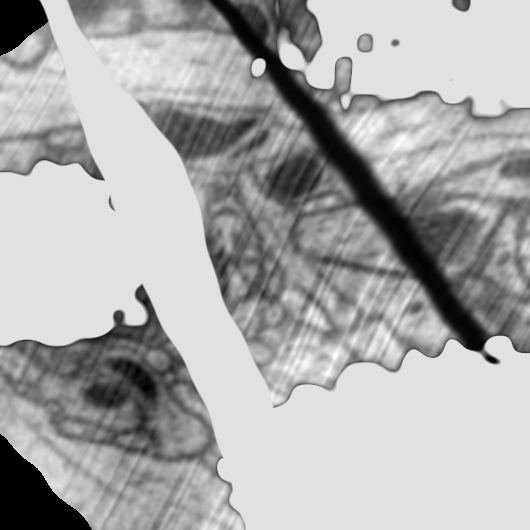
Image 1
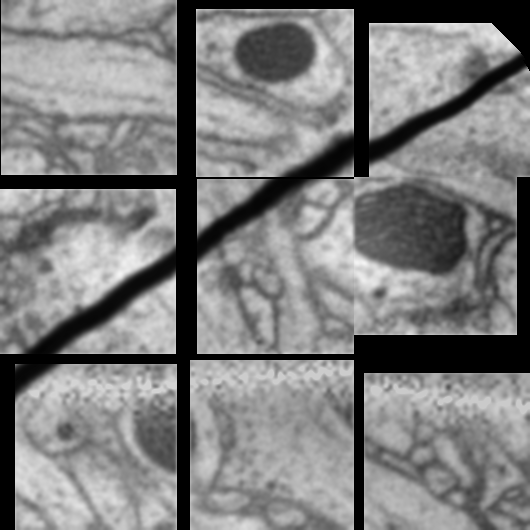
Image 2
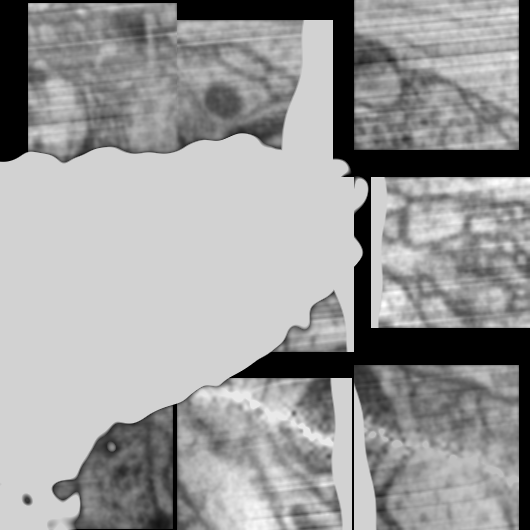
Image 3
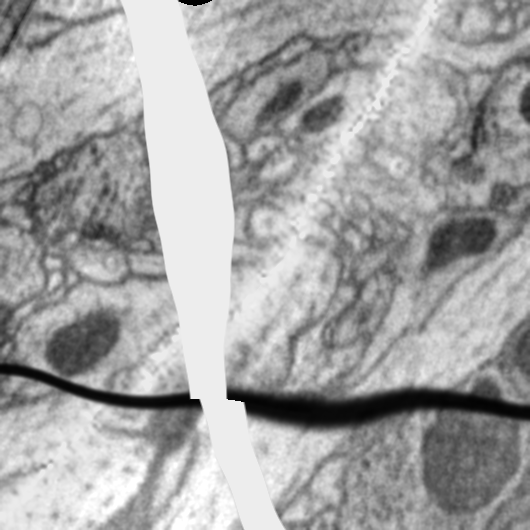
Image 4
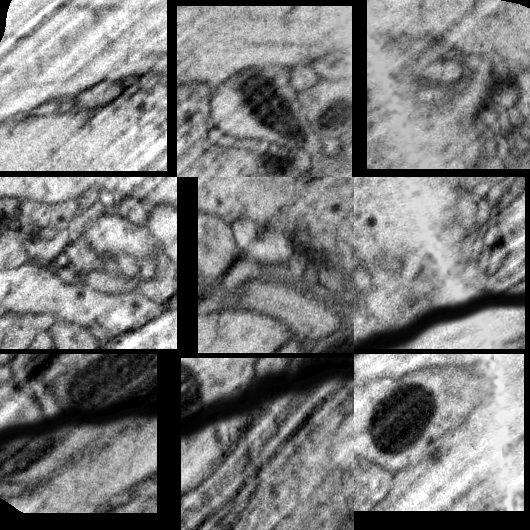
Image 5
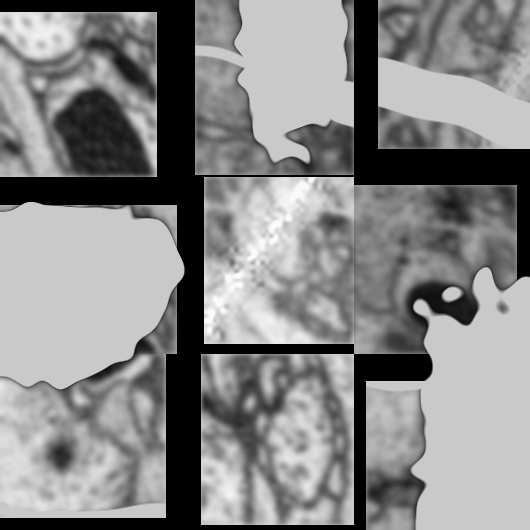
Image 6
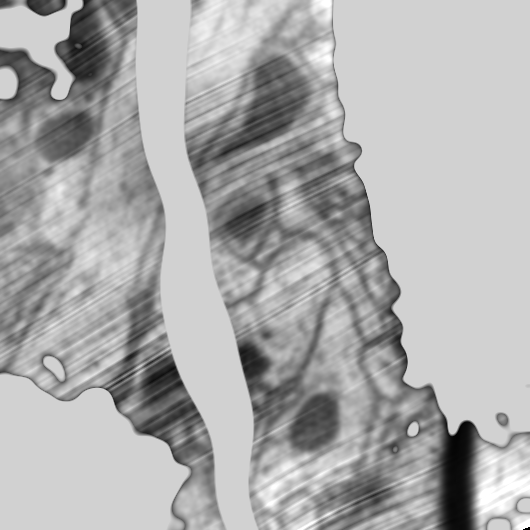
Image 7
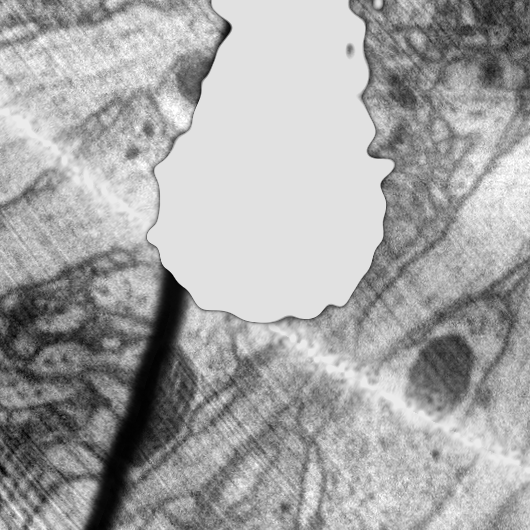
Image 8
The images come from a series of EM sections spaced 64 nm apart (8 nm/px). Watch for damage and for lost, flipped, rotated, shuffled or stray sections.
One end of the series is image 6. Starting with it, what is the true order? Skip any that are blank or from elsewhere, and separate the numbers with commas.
6, 2, 8, 5, 3, 1, 7, 4

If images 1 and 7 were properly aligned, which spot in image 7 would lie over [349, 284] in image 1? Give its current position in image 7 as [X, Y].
[339, 311]

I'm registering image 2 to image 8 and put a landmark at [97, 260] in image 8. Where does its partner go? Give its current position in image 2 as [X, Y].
[372, 454]

